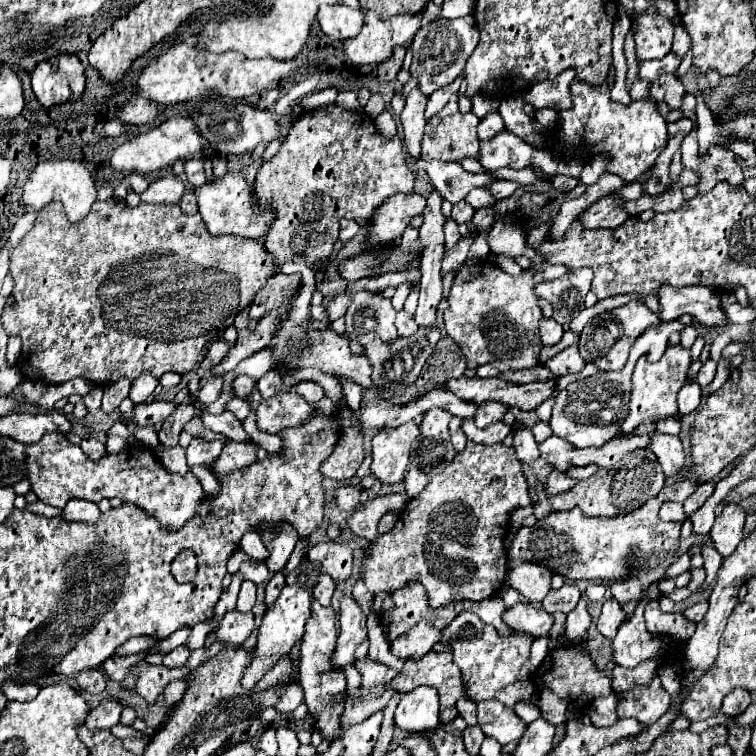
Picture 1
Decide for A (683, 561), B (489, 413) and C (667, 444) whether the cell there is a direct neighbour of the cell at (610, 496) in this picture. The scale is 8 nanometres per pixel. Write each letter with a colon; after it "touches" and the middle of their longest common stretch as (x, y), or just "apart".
A: apart
B: apart
C: touches (656, 461)

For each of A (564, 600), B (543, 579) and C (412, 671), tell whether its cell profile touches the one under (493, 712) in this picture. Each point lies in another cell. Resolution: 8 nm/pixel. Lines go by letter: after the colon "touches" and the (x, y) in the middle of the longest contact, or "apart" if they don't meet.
A: apart
B: apart
C: apart

